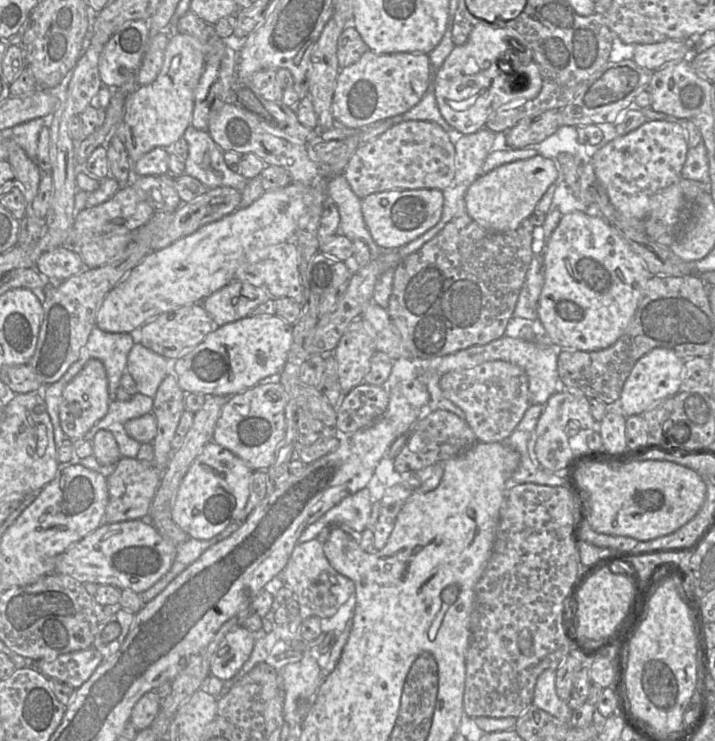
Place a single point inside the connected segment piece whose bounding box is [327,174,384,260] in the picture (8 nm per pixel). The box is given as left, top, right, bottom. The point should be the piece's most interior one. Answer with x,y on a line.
352,225

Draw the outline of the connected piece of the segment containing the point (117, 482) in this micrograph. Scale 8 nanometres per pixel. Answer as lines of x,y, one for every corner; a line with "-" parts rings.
120,458
115,469
107,478
108,503
106,505
103,524
148,519
149,509
160,484
164,469
152,462
141,462
135,458

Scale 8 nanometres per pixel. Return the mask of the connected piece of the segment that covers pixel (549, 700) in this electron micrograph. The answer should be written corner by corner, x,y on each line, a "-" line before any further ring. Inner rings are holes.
545,670
537,679
532,705
544,710
562,722
569,722
572,709
557,695
556,671

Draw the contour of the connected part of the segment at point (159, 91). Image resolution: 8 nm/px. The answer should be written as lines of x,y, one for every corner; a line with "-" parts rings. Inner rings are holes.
174,33
166,47
163,65
158,76
152,83
138,87
126,98
123,117
110,130
113,135
118,135
122,140
132,162
135,163
144,154
156,147
166,148
170,146
183,136
191,125
195,91
204,67
205,56
200,42
190,35

